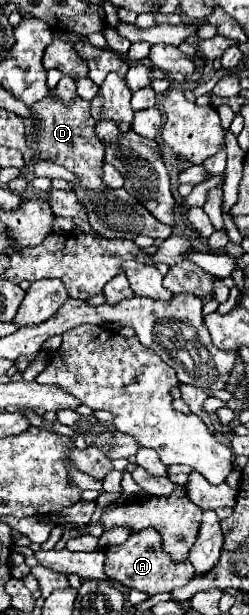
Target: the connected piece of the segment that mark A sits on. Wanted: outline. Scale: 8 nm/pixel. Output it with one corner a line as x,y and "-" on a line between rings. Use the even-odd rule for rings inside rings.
143,528
139,532
133,532
123,544
109,546
105,550
105,556
107,556
105,570
119,570
119,582
123,586
147,592
149,596
181,588
183,584
187,584
193,578
191,562
189,560
175,562
163,550
163,542
159,538
159,532
155,532
155,528

